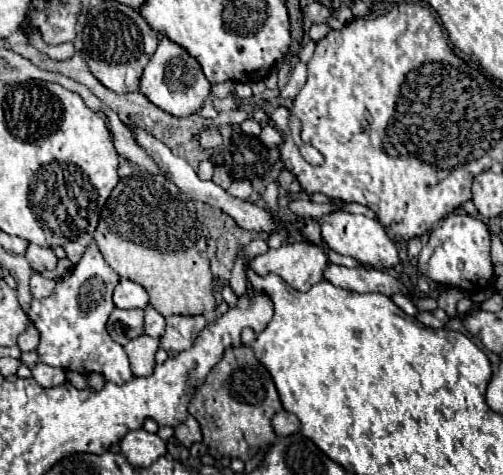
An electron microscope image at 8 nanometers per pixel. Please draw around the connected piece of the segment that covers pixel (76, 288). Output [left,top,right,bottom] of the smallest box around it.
[29,244,133,384]

